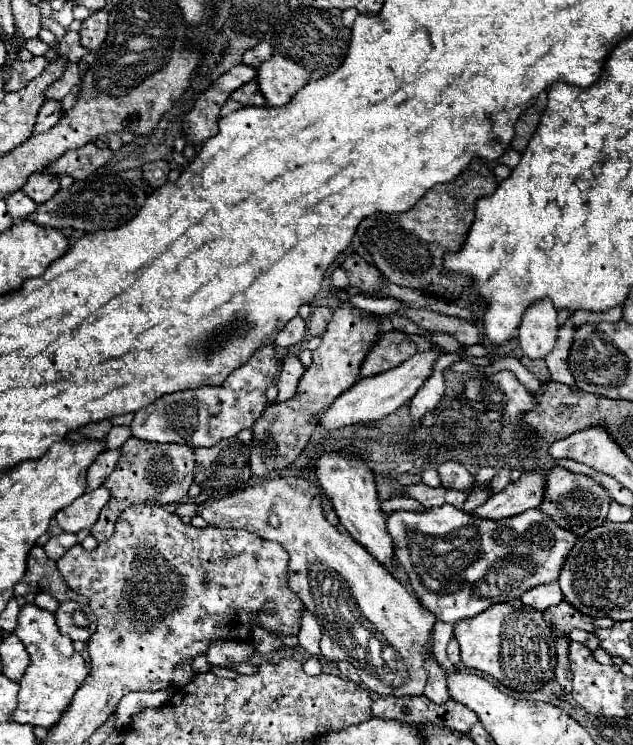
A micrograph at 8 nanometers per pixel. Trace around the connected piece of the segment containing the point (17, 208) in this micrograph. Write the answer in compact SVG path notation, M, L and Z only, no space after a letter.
M15 191L15 193L11 193L7 199L5 199L5 203L7 203L7 211L11 213L11 217L15 219L15 221L21 221L21 219L25 219L29 213L33 213L35 211L35 201L31 199L31 197L27 197L23 191Z

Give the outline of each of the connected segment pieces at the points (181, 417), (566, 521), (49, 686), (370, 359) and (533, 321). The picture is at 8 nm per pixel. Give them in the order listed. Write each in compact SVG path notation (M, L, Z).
M263 345L263 349L255 351L255 357L243 365L243 369L235 369L231 377L219 387L199 387L199 389L189 389L189 391L177 391L167 397L157 399L153 405L147 405L135 413L135 419L131 423L133 437L143 439L143 441L155 441L155 443L183 443L191 447L213 447L223 439L229 439L237 435L243 429L251 429L253 423L259 419L263 409L267 407L269 399L265 397L267 387L275 381L279 375L279 361L275 357L275 347L273 345Z
M553 467L551 471L547 471L543 503L539 505L539 509L543 513L547 513L549 517L553 517L553 521L557 521L557 525L563 525L563 529L567 529L579 537L585 535L589 529L599 527L605 521L609 505L611 505L609 493L593 479L571 473L563 467Z
M27 603L25 607L21 607L15 635L23 641L29 653L29 667L19 683L19 705L13 711L13 721L49 729L59 721L75 691L83 685L87 677L87 663L79 653L75 653L73 641L59 633L55 615L39 609L35 603Z
M391 331L383 333L381 339L375 343L371 353L365 357L363 367L361 367L361 377L371 377L385 373L387 369L393 369L413 357L417 353L415 343L411 341L409 335L401 331Z
M551 299L533 301L525 309L519 325L519 345L529 359L545 357L557 339L557 309Z

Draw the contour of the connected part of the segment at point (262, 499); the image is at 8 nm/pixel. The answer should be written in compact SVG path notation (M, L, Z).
M285 477L263 481L261 485L247 487L231 497L197 503L197 515L213 527L235 527L257 533L263 539L281 543L289 553L289 587L299 595L305 609L317 619L321 627L321 655L327 661L349 661L361 681L379 695L423 695L427 671L423 667L429 657L429 637L435 625L435 615L425 609L419 599L409 593L389 571L385 571L373 557L351 539L339 533L323 515L321 489L307 479Z

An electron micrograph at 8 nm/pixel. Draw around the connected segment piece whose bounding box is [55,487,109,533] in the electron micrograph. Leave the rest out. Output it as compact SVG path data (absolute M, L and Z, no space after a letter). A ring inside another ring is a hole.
M99 487L91 493L83 493L69 507L61 509L55 515L55 519L59 527L67 533L79 533L81 529L91 529L99 517L99 511L105 507L107 501L109 501L109 491L105 487Z

